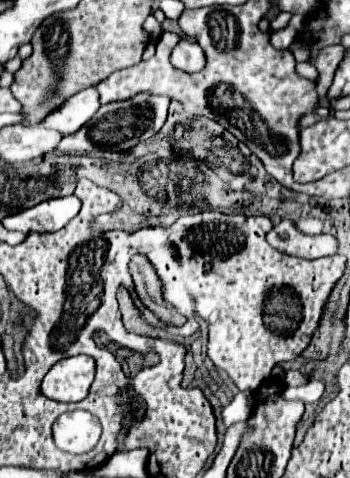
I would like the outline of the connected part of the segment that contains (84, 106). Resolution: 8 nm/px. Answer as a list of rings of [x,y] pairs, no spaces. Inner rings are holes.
[[[86,88],[74,96],[70,96],[58,110],[52,110],[46,118],[42,118],[40,126],[50,130],[58,130],[60,134],[74,134],[80,130],[92,116],[98,112],[98,92],[96,88]]]

